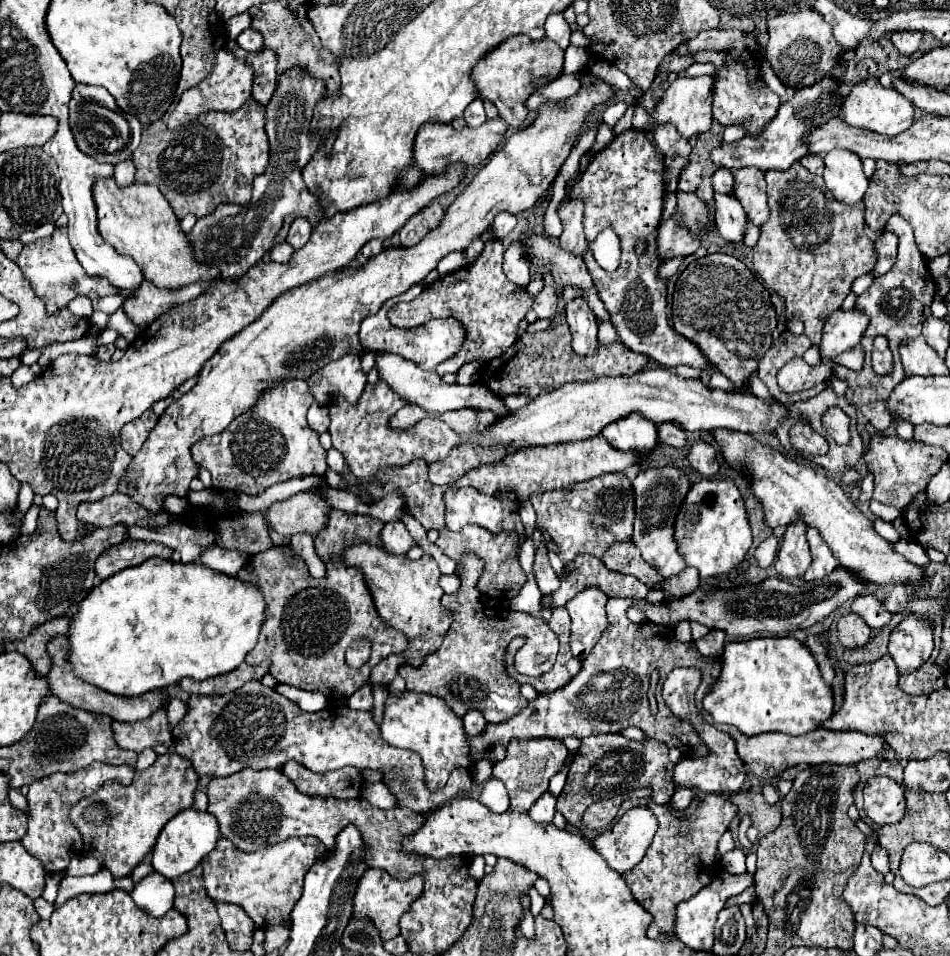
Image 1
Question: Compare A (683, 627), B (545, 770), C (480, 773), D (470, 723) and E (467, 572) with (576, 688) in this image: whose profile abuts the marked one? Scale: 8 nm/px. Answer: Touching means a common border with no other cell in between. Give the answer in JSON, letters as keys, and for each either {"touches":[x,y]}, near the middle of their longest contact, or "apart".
{"A":{"touches":[678,639]},"B":{"touches":[525,739]},"C":{"touches":[485,758]},"D":{"touches":[482,734]},"E":{"touches":[510,718]}}

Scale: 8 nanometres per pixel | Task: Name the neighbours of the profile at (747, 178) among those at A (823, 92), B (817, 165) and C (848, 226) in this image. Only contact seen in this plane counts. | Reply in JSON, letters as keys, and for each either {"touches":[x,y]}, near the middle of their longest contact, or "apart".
{"A":{"touches":[749,166]},"B":"apart","C":{"touches":[768,209]}}

